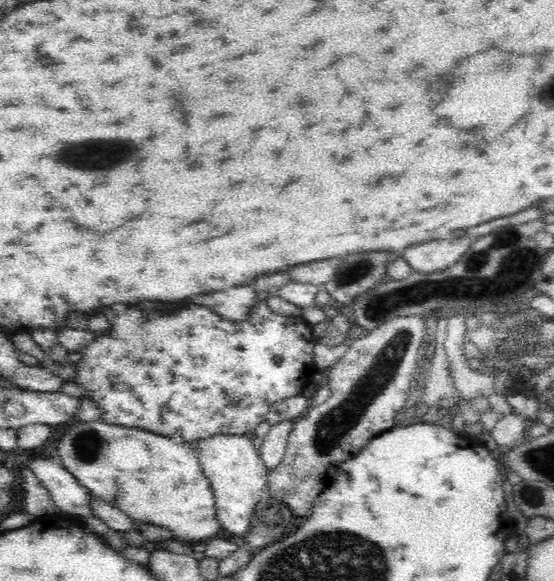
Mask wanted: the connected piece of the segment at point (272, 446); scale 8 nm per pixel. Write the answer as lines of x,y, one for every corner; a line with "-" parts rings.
293,420
282,421
282,423
272,425
263,439
263,445
259,452
269,471
276,469
276,465
280,465
280,461
285,455
289,443
289,431
293,428
293,422

